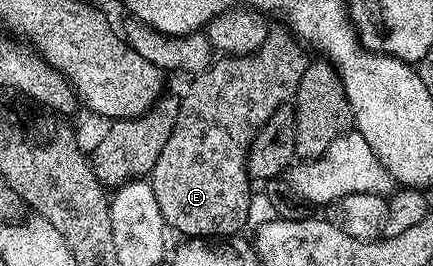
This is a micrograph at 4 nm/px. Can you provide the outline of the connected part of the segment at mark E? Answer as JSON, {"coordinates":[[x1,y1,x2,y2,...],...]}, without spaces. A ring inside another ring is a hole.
{"coordinates":[[268,36,259,49,240,57,220,56,203,72,194,74,190,78,191,86,181,93,173,135,169,135,165,147,161,147,161,155,157,155,157,161,153,163,149,180,164,222,183,233,182,236,209,239,211,235,233,235,244,227,249,217,253,186,252,178,247,176,247,152,251,140,277,107,294,98,301,75,305,75,309,64,309,57,298,49,300,46,290,36,287,37]]}

